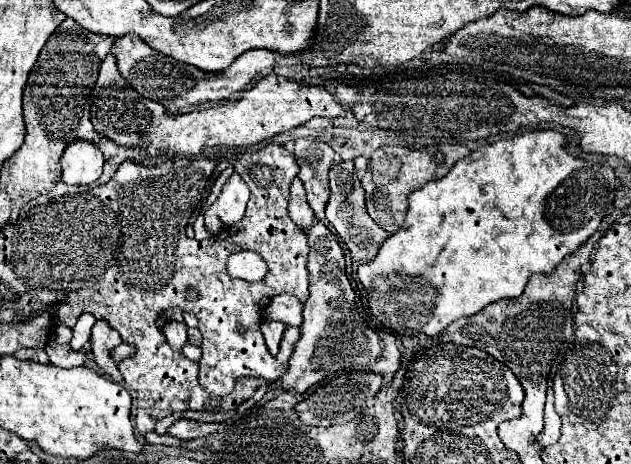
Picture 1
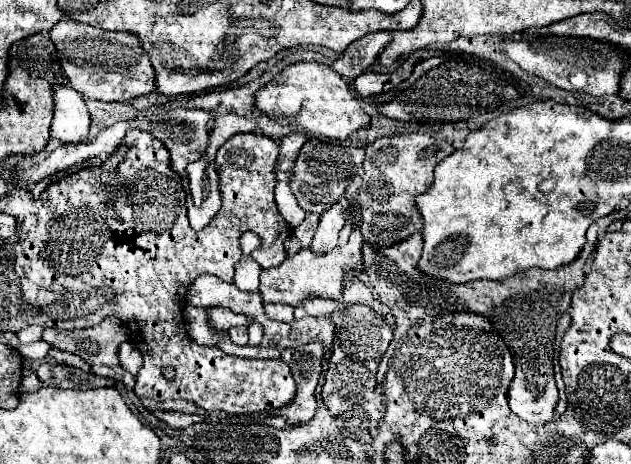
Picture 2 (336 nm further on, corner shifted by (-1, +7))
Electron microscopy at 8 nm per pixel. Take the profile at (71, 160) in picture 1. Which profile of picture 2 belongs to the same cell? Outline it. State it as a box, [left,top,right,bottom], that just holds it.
[51,86,91,144]

